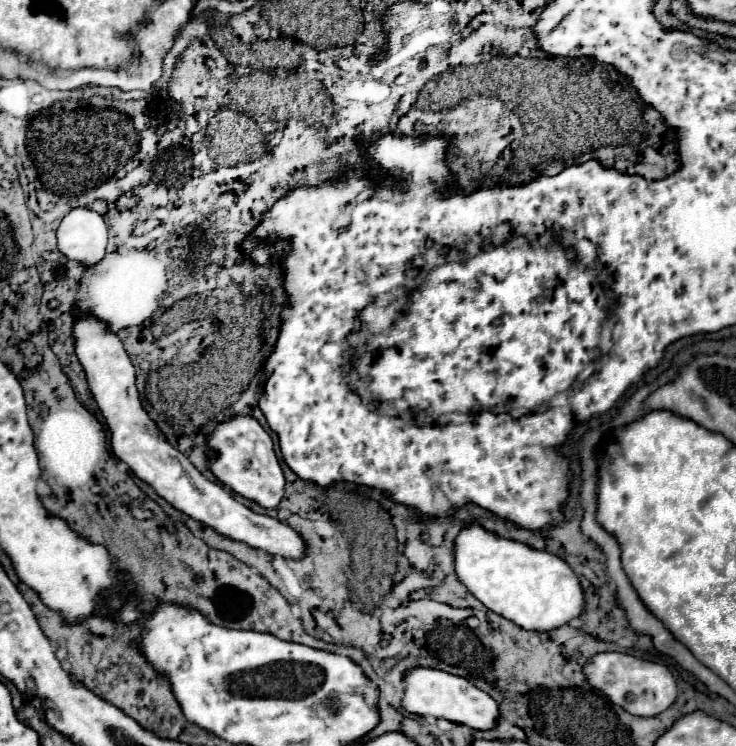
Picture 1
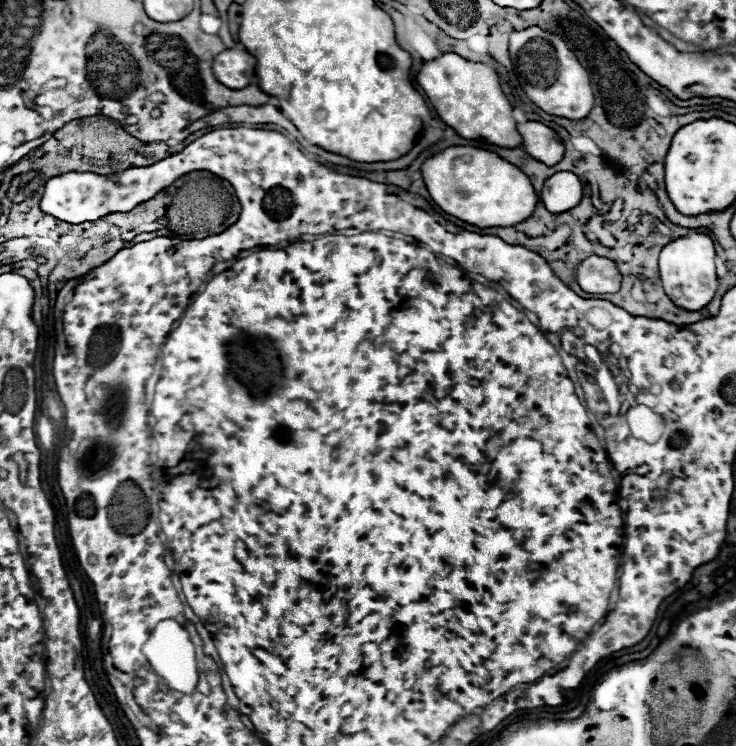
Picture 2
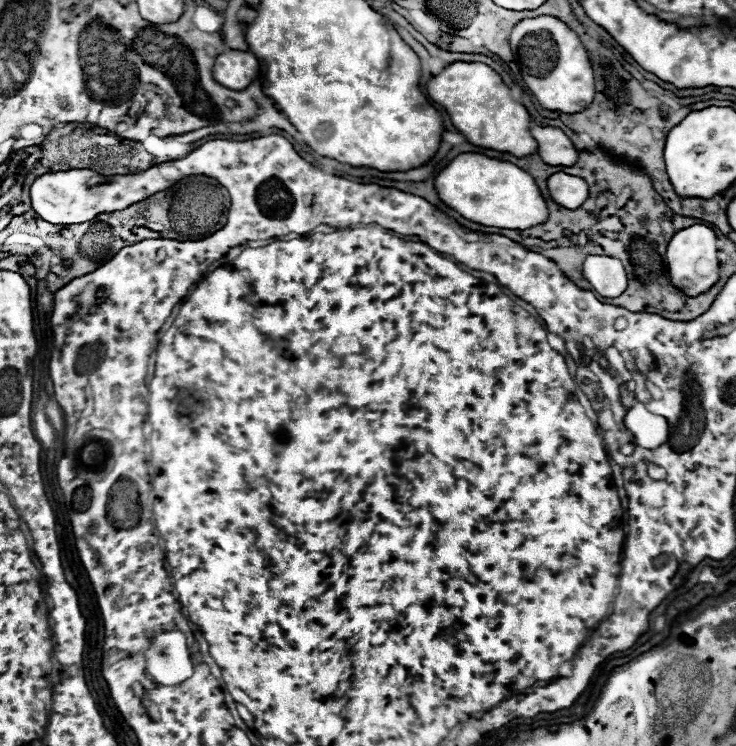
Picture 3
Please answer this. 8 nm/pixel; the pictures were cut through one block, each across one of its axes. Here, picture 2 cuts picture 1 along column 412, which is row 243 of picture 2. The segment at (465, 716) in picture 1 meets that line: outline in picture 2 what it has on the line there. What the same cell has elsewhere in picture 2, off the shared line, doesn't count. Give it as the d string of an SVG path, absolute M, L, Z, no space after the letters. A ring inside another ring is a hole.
M690 234L672 240L666 244L660 252L658 266L660 266L660 280L664 286L664 292L670 296L670 300L690 312L702 310L716 294L718 288L718 276L714 268L714 242L708 234Z

